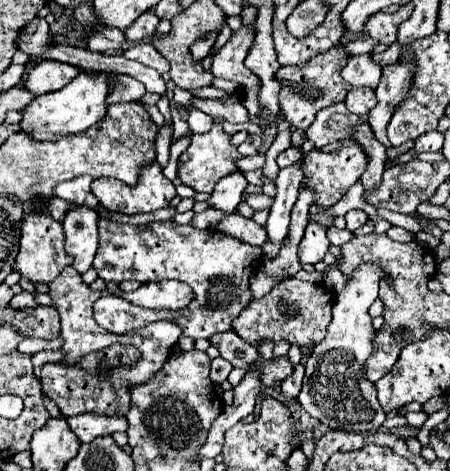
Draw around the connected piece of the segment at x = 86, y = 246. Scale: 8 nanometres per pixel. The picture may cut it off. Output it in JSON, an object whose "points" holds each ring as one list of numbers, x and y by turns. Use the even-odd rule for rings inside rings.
{"points":[[87,204,71,208,63,218,65,230,65,250,75,258,73,268,83,274,91,268,97,254,97,224,99,212]]}

